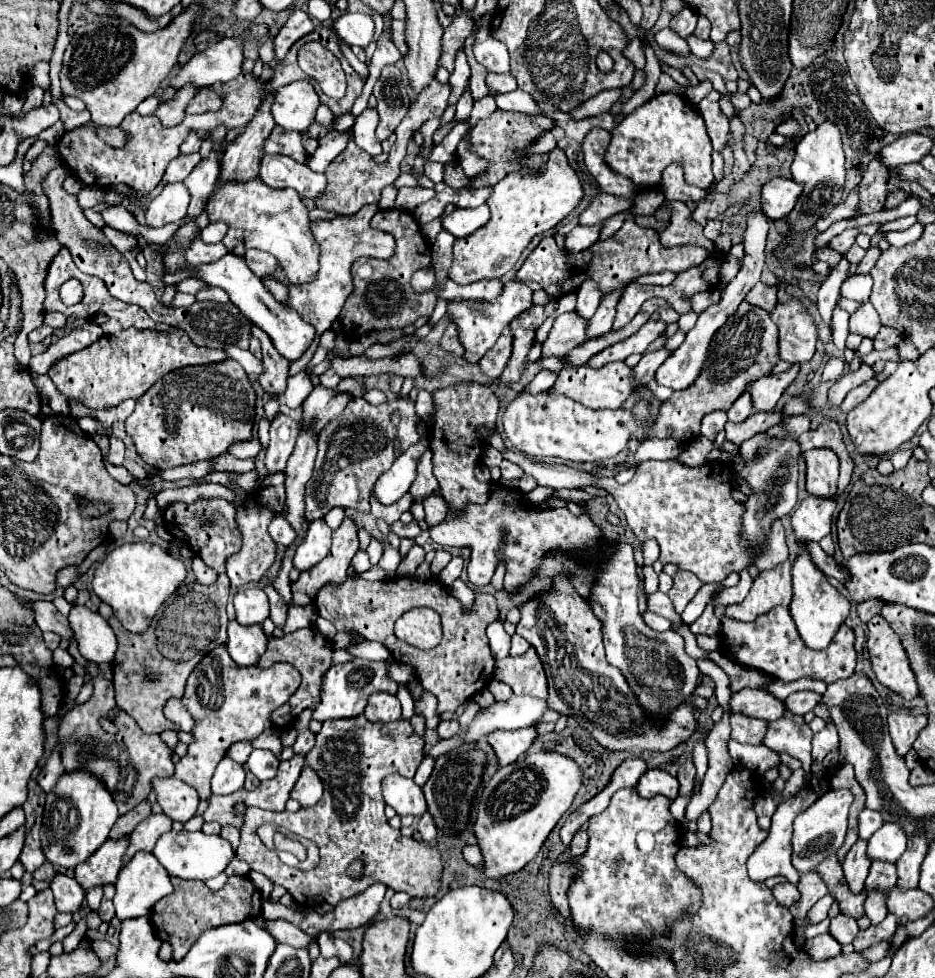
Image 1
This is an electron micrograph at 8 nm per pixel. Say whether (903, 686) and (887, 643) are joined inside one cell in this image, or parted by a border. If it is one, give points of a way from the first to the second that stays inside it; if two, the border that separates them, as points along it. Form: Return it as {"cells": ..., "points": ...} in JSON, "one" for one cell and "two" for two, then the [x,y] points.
{"cells":"one","points":[[888,663]]}

